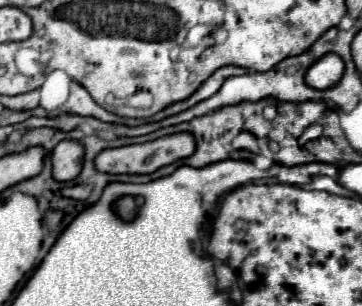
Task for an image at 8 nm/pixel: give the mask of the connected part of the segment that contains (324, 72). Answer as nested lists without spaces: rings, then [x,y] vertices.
[[[326,54],[314,62],[306,72],[306,84],[316,90],[326,90],[344,74],[344,62],[336,54]]]

